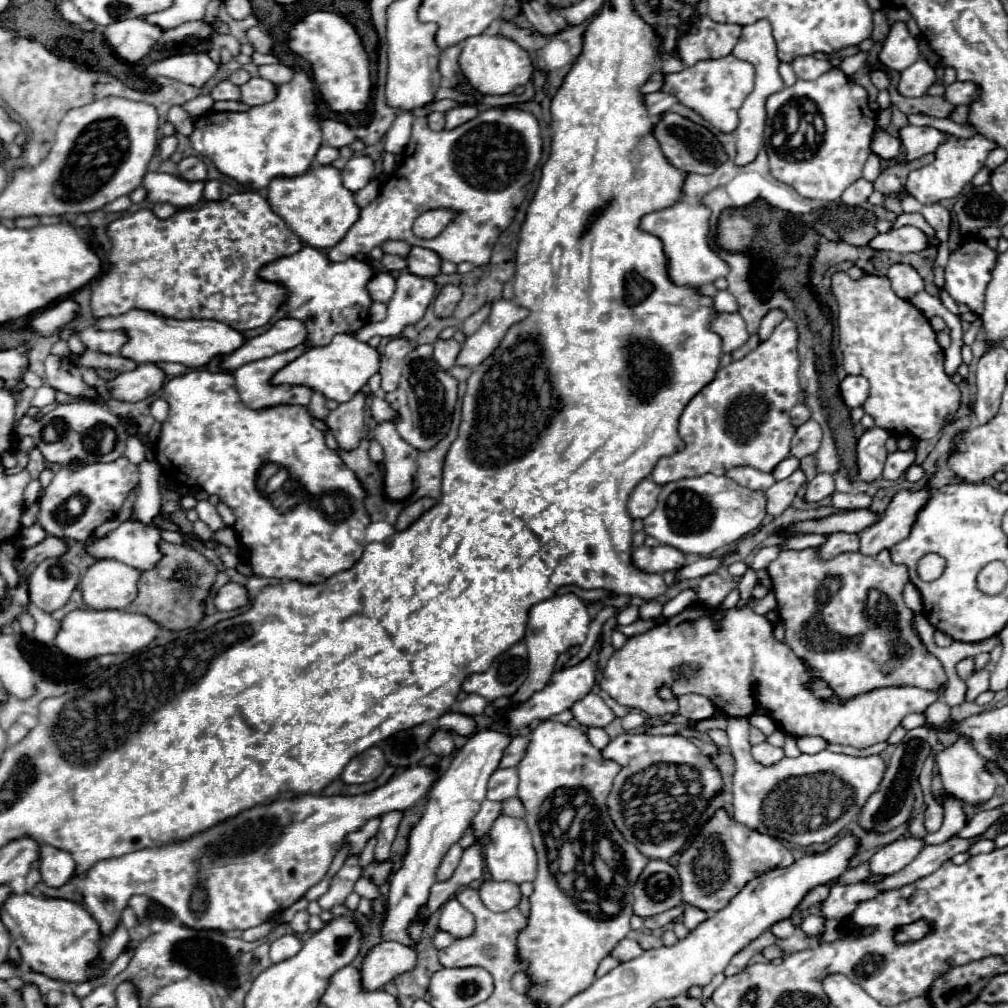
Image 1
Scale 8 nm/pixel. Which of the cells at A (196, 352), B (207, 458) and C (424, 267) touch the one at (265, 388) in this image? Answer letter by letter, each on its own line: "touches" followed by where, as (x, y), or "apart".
A: apart
B: touches (260, 408)
C: apart

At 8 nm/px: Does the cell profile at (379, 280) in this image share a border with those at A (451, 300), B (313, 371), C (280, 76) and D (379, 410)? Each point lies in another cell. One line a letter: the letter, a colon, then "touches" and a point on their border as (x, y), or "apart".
A: apart
B: apart
C: apart
D: apart

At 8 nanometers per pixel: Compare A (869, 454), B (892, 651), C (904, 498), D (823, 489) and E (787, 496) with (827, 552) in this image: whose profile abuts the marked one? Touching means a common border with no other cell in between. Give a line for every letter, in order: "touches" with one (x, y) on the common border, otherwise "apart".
A: apart
B: touches (834, 557)
C: touches (858, 542)
D: apart
E: apart

